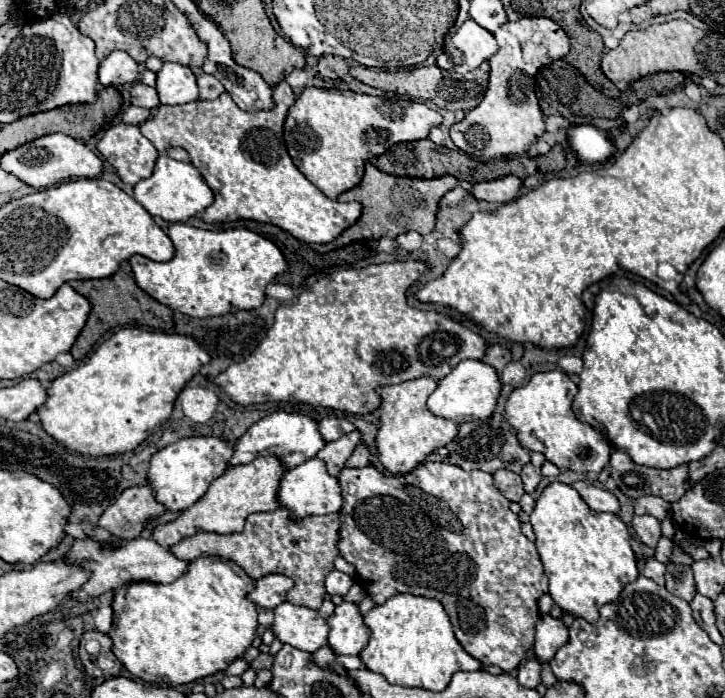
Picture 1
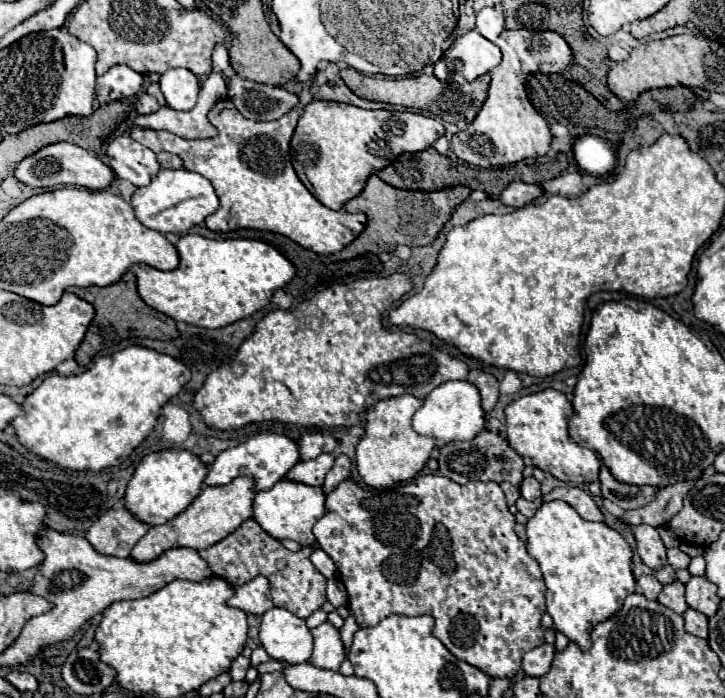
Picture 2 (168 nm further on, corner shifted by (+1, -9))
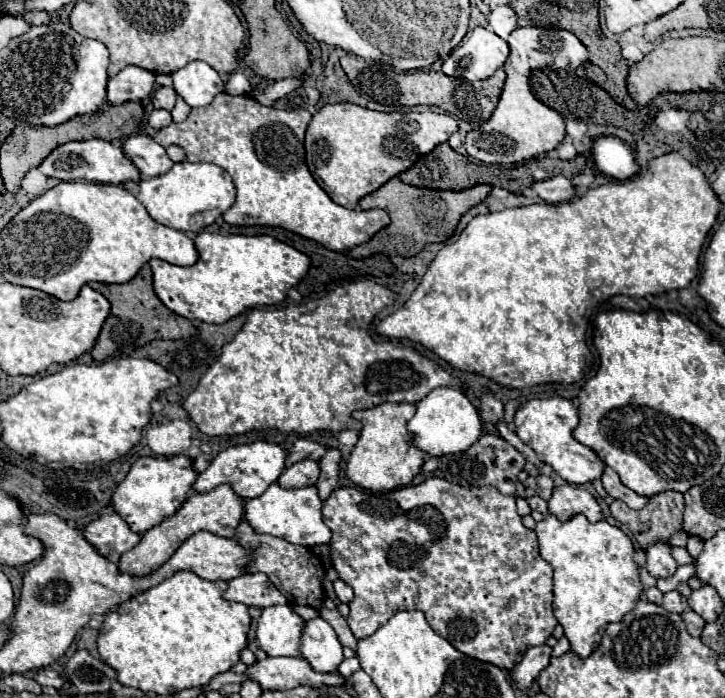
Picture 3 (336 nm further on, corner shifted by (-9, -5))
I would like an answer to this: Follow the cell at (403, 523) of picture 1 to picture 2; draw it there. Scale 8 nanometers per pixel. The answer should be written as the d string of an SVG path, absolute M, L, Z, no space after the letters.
M424 475L424 477L416 477L410 483L402 483L402 485L390 487L390 489L368 489L368 487L360 487L358 483L346 479L332 493L326 495L326 513L314 525L314 535L316 535L318 545L332 557L332 561L340 573L340 581L344 583L346 593L348 593L348 611L350 611L350 615L354 615L358 627L374 627L374 625L378 625L378 621L382 621L384 617L388 617L392 613L432 615L436 621L432 633L444 643L444 647L452 655L456 655L460 661L466 661L466 663L478 667L492 679L496 679L496 677L514 679L514 675L520 671L522 655L544 643L544 629L540 625L540 619L546 613L546 603L544 603L546 585L542 579L542 571L540 571L538 563L528 555L526 543L520 541L518 535L514 533L514 523L516 523L514 515L508 511L508 505L506 505L500 485L492 483L492 481L488 481L488 483L472 481L468 485L458 485L440 475Z

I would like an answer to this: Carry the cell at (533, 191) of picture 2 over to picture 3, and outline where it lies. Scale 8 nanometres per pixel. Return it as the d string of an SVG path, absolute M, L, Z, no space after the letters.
M556 175L552 179L536 181L532 185L532 189L546 203L564 203L564 201L574 197L574 187L572 187L570 179L566 179L564 175Z

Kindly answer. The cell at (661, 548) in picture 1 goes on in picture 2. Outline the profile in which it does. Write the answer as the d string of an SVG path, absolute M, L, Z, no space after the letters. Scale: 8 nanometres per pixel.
M664 565L660 571L654 573L654 577L656 577L662 585L668 585L668 583L676 581L676 571L674 571L670 565Z

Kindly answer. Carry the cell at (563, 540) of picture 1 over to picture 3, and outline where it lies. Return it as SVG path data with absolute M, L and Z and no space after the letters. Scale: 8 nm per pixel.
M548 513L536 523L540 555L554 567L554 617L564 627L572 651L588 657L598 645L608 623L620 621L636 607L642 593L638 565L634 561L634 545L618 527L602 521L590 523L584 515L560 521Z

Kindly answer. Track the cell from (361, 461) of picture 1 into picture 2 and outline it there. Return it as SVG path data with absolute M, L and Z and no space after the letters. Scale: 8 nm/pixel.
M340 453L340 455L336 455L332 469L326 473L326 479L322 485L324 493L330 493L338 483L348 479L348 475L350 475L350 459L344 453Z

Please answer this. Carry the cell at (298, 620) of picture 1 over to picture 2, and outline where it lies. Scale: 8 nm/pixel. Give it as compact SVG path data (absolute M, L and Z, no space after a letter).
M274 607L262 615L260 643L266 653L284 663L306 663L312 655L312 635L304 619Z

